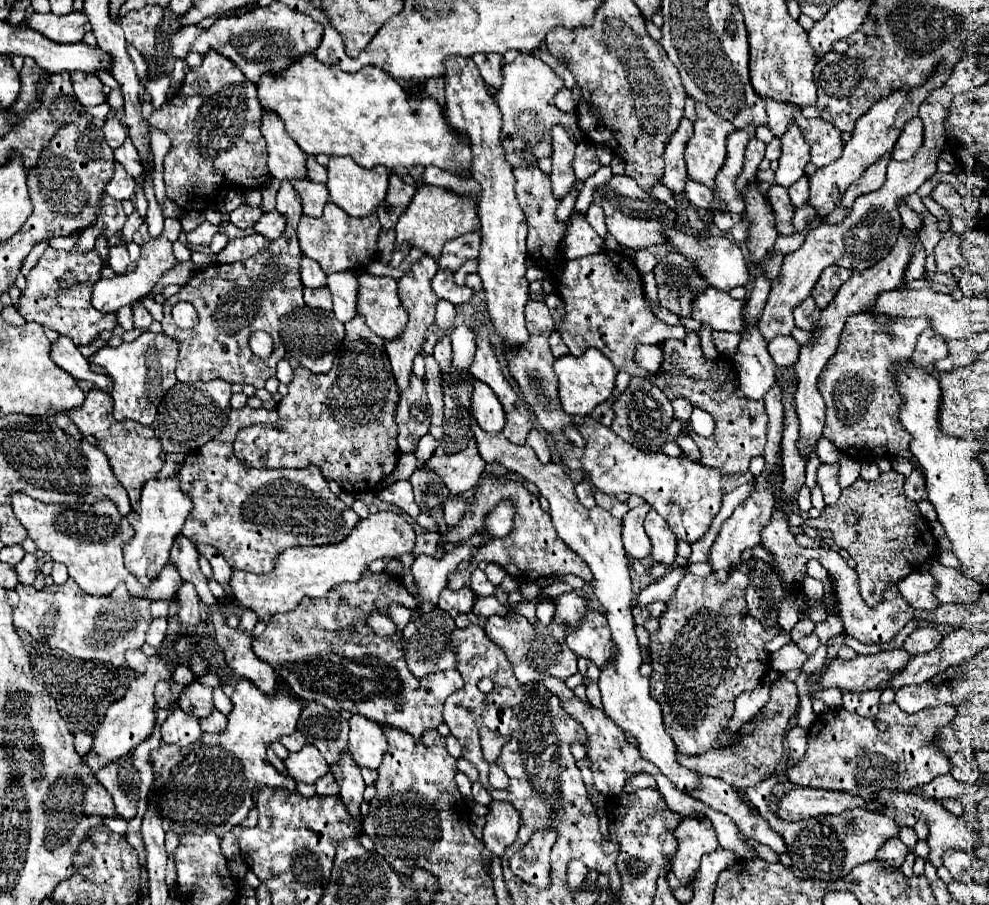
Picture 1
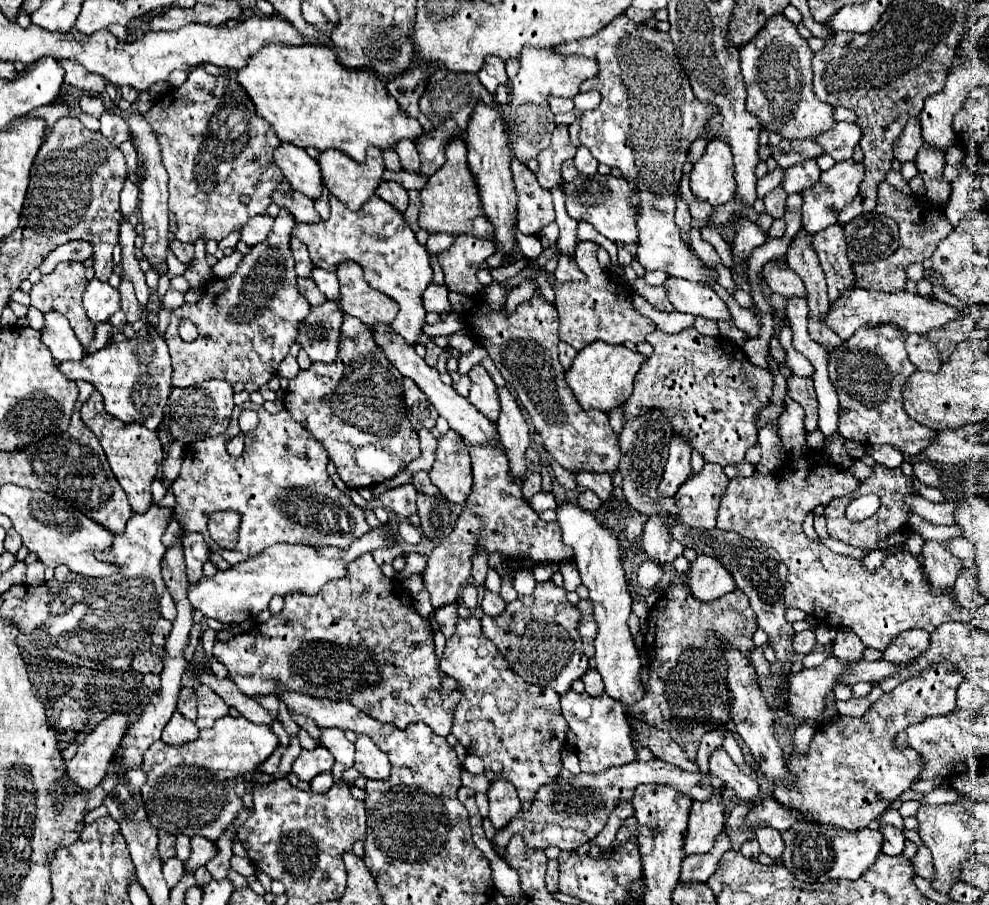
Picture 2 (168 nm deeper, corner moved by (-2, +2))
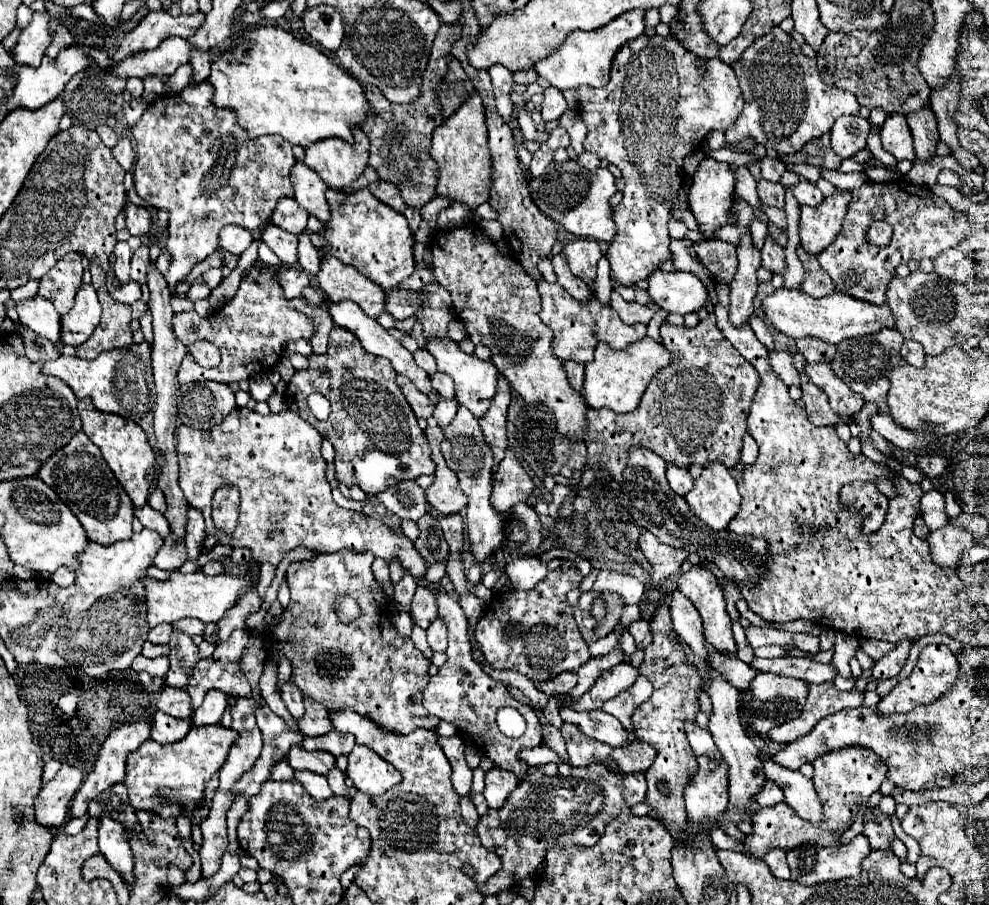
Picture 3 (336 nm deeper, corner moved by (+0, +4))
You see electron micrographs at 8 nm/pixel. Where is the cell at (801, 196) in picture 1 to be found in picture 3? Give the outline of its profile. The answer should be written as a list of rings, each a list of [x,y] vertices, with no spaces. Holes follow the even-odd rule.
[[[763,208],[763,212],[767,214],[769,222],[773,222],[777,228],[785,228],[787,222],[785,222],[785,210],[783,208]]]

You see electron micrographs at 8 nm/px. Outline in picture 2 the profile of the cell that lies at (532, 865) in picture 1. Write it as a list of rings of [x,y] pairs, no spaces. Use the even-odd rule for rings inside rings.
[[[651,758],[649,762],[631,762],[601,772],[599,776],[591,776],[585,772],[575,776],[563,770],[559,774],[559,780],[555,780],[555,784],[547,784],[547,788],[539,788],[539,796],[535,796],[535,808],[531,808],[531,816],[527,816],[527,812],[521,812],[515,820],[511,820],[507,828],[497,832],[493,844],[497,846],[497,852],[503,854],[505,846],[509,844],[509,838],[513,834],[521,834],[529,848],[545,850],[549,846],[559,846],[565,850],[575,850],[603,830],[611,810],[617,806],[619,800],[631,800],[637,784],[657,782],[687,794],[691,800],[709,800],[711,792],[715,792],[715,788],[711,786],[711,778],[713,778],[711,772],[691,774],[659,758]]]

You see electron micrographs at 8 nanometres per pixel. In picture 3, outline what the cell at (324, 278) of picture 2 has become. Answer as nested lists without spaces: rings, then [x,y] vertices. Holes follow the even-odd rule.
[[[307,232],[299,234],[299,266],[311,276],[315,276],[319,270],[319,252],[311,244]]]

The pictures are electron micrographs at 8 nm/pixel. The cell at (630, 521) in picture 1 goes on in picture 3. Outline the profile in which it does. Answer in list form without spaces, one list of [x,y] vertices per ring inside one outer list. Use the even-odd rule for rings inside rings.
[[[667,466],[667,480],[669,480],[671,490],[675,490],[679,496],[685,496],[693,488],[693,478],[689,476],[687,468]]]

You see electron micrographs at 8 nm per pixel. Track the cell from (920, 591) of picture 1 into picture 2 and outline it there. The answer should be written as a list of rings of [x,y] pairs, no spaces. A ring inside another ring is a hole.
[[[925,542],[923,544],[923,570],[925,570],[925,584],[931,592],[945,592],[951,590],[955,578],[961,570],[961,560],[955,558],[943,542]]]

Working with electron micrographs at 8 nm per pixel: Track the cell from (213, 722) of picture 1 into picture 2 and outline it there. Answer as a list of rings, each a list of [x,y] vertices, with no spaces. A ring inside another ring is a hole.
[[[199,686],[195,692],[199,702],[199,718],[195,724],[199,728],[211,728],[217,718],[223,718],[229,714],[229,706],[209,686]]]

